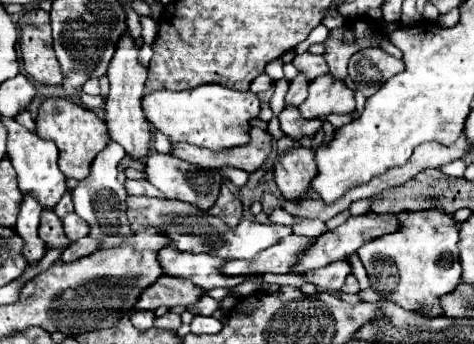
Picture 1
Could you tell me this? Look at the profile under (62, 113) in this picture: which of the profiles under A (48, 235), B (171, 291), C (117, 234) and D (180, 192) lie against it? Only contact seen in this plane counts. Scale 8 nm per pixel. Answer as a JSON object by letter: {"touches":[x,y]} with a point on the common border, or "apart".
{"A":"apart","B":"apart","C":{"touches":[93,161]},"D":"apart"}

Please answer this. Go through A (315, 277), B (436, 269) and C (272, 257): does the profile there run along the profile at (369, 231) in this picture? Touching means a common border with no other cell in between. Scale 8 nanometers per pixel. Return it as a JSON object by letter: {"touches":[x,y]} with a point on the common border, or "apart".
{"A":{"touches":[325,265]},"B":{"touches":[382,236]},"C":{"touches":[303,252]}}

